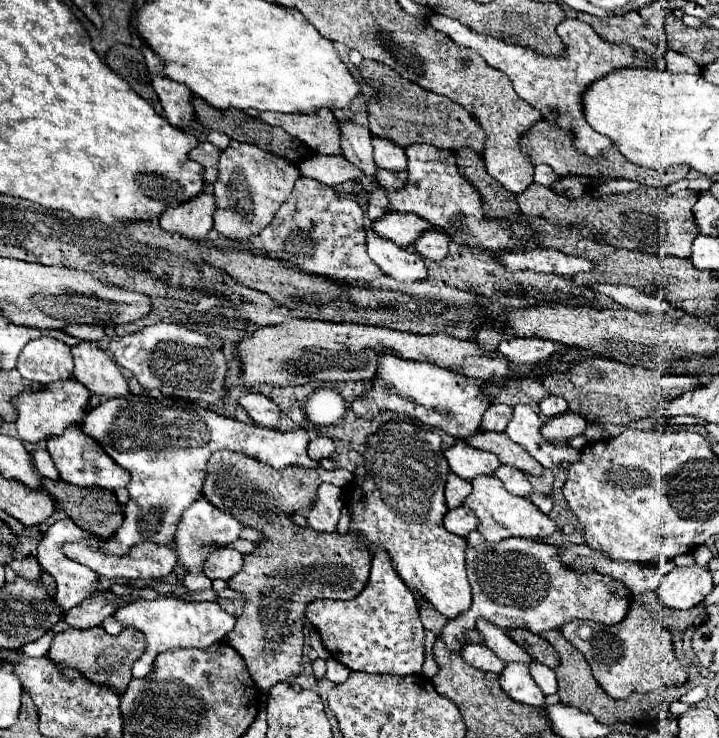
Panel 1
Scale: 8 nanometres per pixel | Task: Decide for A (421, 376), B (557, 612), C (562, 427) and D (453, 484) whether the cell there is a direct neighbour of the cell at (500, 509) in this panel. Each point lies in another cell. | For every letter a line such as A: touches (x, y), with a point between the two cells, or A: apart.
A: apart
B: touches (506, 538)
C: apart
D: touches (470, 493)

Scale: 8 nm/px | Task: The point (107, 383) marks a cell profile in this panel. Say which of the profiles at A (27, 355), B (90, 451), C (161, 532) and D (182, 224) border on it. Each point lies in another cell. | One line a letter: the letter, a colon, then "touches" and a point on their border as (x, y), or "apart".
A: touches (72, 360)
B: apart
C: touches (119, 396)
D: apart

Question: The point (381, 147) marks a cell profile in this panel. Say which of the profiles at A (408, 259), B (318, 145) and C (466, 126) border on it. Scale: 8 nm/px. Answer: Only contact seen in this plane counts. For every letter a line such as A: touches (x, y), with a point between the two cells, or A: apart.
A: apart
B: apart
C: touches (389, 139)

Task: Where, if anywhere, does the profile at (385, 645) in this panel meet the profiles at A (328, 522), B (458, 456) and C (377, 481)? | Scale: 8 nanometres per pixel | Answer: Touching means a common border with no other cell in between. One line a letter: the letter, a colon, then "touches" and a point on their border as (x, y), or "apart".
A: apart
B: apart
C: touches (394, 568)

